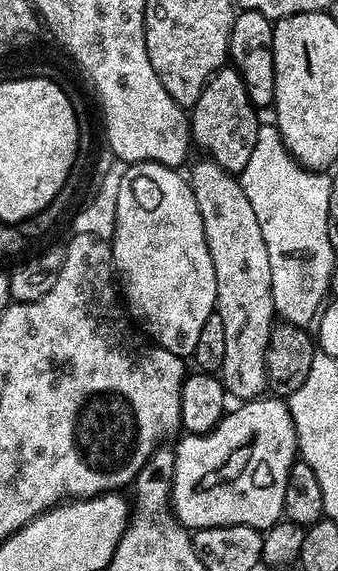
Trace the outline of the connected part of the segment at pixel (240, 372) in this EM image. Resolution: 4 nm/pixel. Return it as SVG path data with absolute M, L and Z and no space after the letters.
M202 159L189 172L193 199L197 199L197 211L201 211L201 223L205 227L205 243L209 247L209 259L213 259L213 275L217 275L217 299L215 308L225 326L225 363L221 370L223 388L240 402L250 401L262 394L267 386L266 351L272 329L277 324L273 307L273 271L269 271L269 251L257 223L257 214L249 204L249 198L241 187L236 174L225 171L218 163Z

